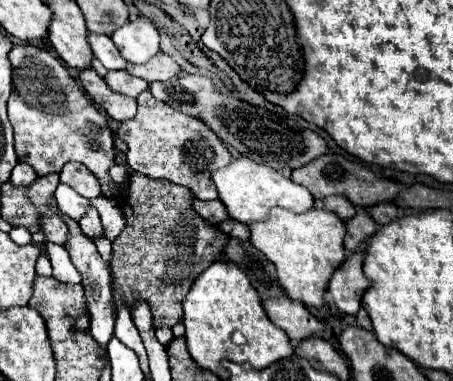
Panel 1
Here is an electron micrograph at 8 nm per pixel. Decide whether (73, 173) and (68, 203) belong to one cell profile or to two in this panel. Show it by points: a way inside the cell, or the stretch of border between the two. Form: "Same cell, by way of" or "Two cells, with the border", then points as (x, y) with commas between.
Two cells, with the border (60, 183), (69, 184), (69, 186), (71, 186), (71, 188), (73, 188), (75, 192), (78, 192), (81, 196), (83, 196), (83, 198), (89, 199)

